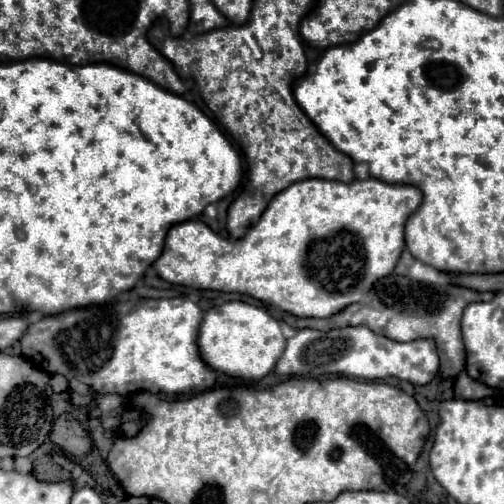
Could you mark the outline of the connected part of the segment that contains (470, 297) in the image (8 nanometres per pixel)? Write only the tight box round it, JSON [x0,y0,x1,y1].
[285,276,495,380]

